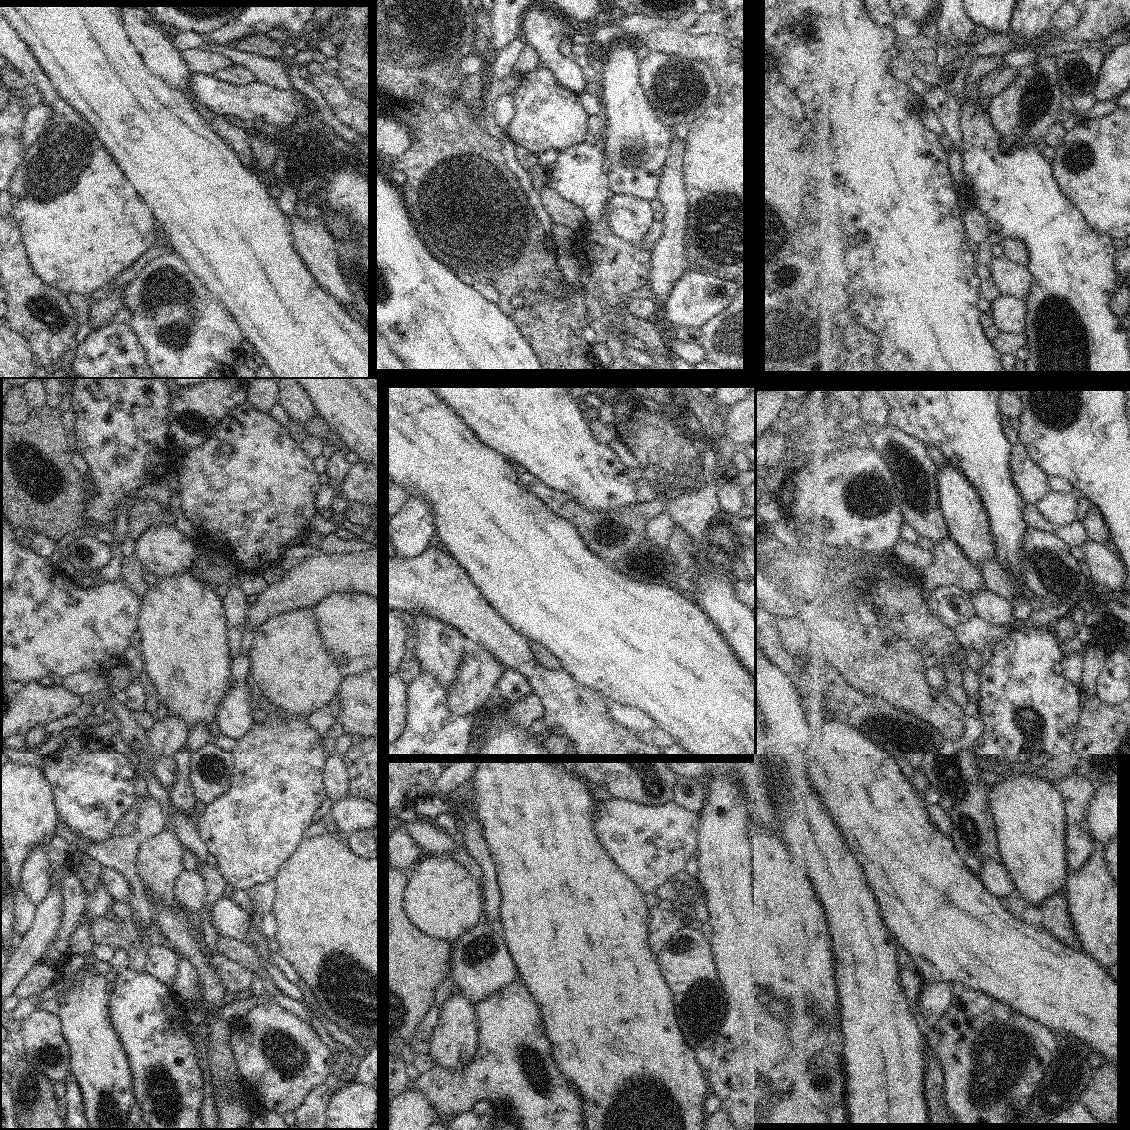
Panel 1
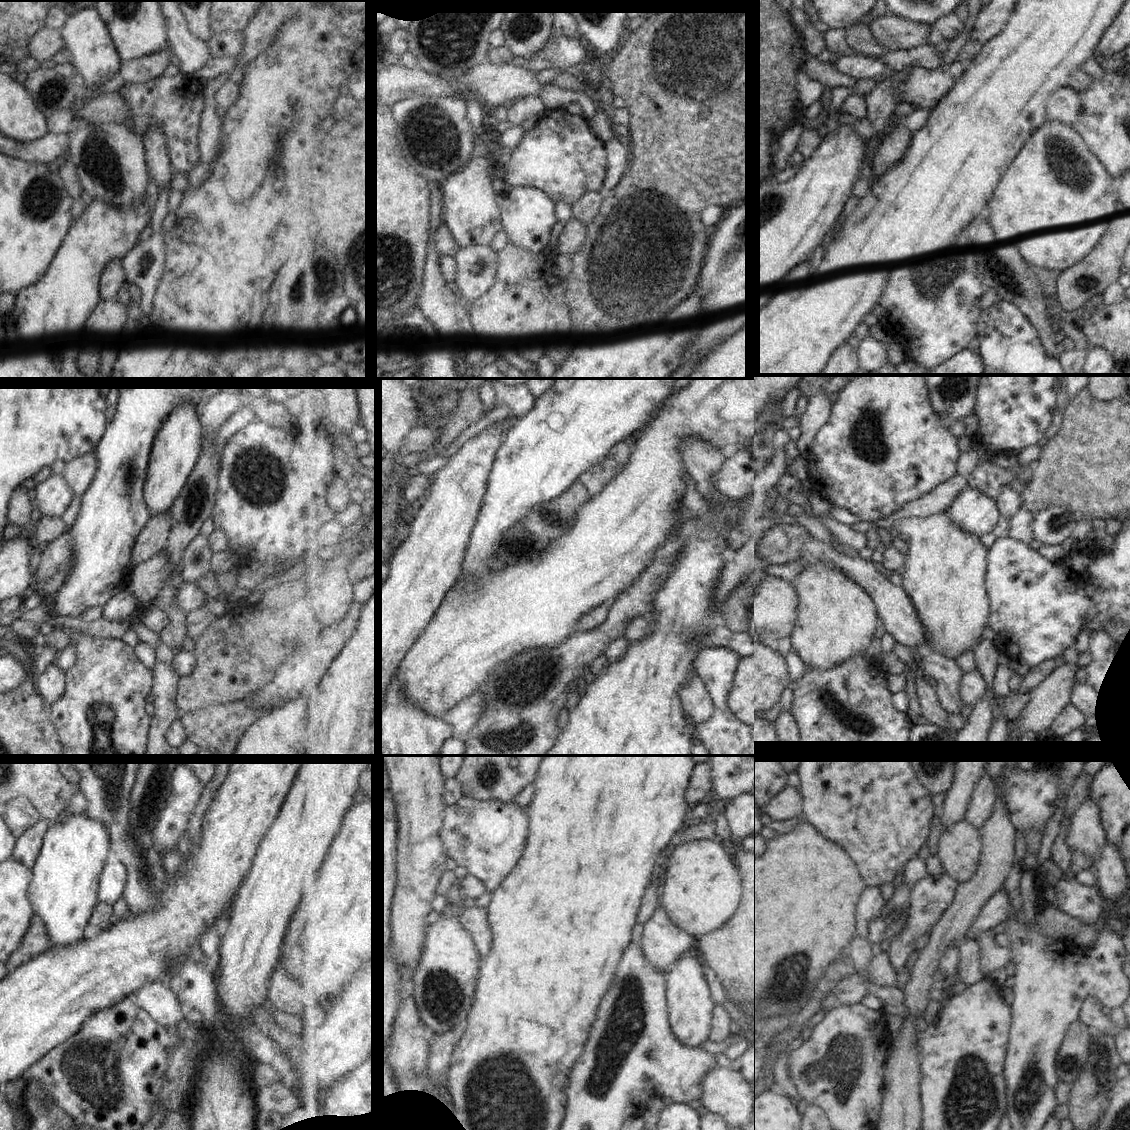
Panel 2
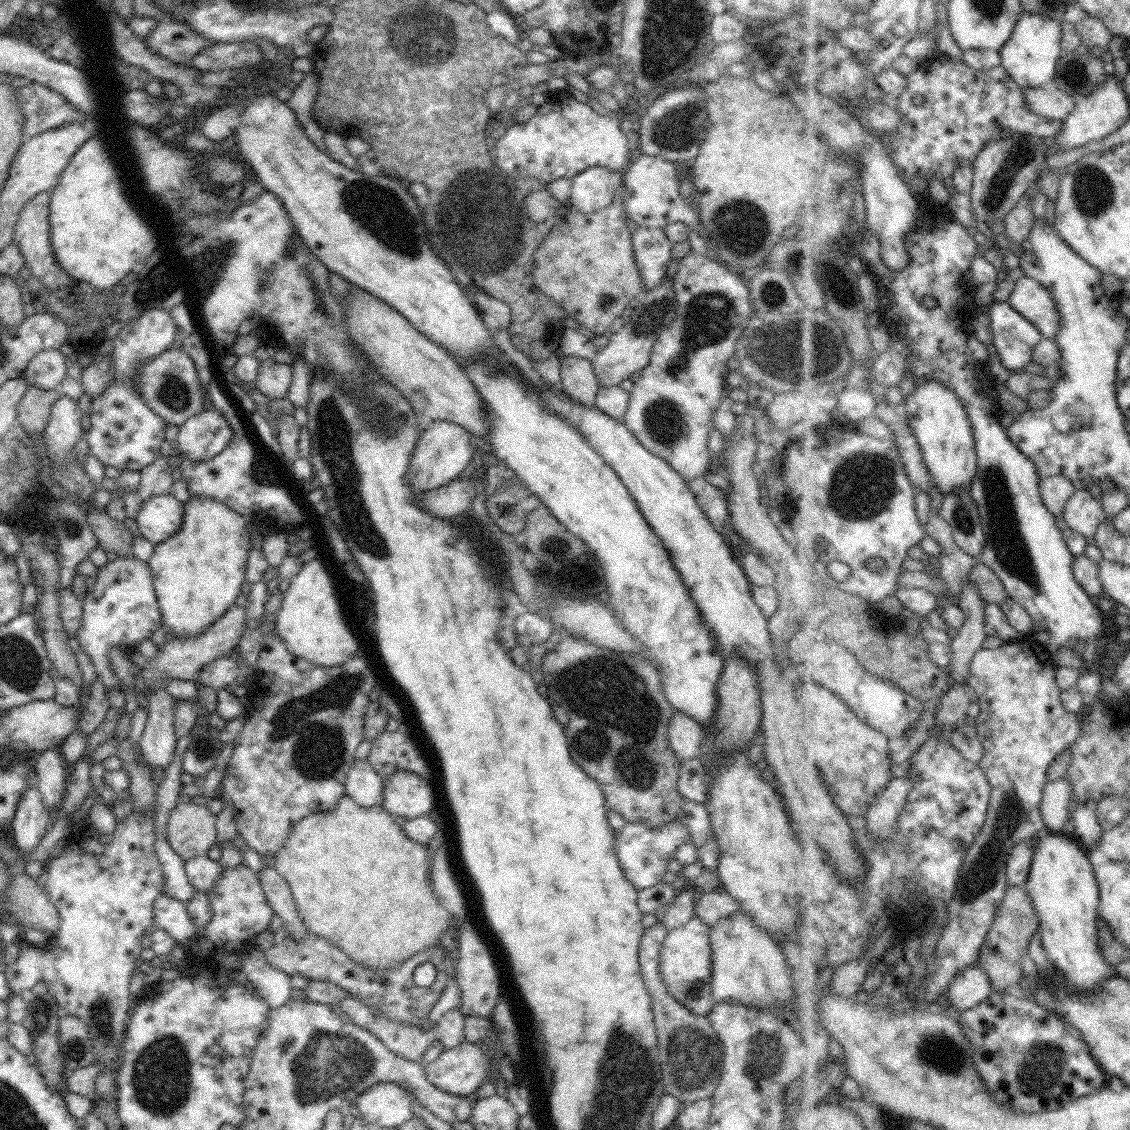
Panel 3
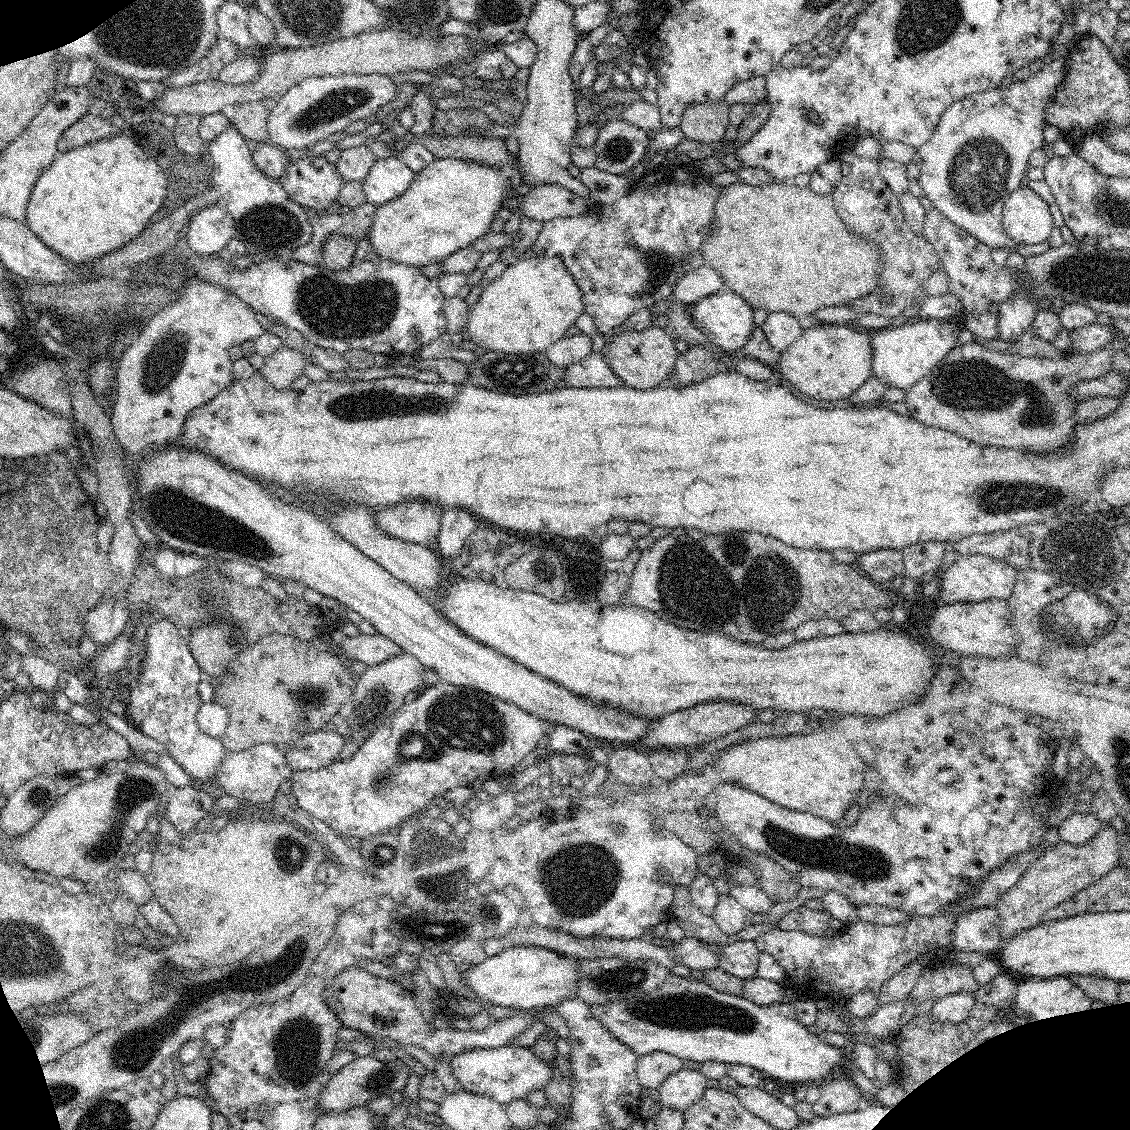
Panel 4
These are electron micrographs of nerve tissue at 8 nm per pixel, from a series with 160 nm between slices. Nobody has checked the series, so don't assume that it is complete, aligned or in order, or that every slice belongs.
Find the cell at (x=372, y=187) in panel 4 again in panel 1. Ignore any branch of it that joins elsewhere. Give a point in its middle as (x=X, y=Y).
(x=162, y=551)

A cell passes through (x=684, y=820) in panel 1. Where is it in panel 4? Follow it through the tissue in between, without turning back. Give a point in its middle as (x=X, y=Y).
(x=882, y=564)

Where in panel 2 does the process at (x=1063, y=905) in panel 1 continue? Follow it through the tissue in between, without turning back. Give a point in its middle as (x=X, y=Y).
(x=36, y=941)

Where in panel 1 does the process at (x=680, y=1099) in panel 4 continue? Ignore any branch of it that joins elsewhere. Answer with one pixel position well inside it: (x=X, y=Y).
(x=1061, y=509)

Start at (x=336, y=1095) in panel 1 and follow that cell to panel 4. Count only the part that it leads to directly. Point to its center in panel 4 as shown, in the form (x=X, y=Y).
(x=1027, y=217)

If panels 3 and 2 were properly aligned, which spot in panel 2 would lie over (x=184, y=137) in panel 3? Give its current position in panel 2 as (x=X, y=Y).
(x=920, y=128)

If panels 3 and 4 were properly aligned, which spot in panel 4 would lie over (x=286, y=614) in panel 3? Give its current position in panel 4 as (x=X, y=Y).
(x=529, y=262)

